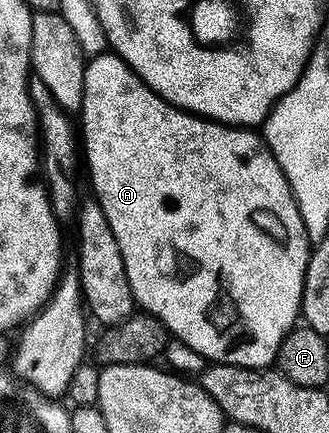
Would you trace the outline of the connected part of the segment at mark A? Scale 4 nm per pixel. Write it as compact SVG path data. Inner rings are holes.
M112 51L88 58L79 119L81 119L79 137L83 142L83 161L84 164L85 161L89 164L89 181L94 189L92 192L107 217L111 231L114 232L115 242L119 245L134 302L144 312L157 317L168 332L174 338L177 336L191 352L206 357L204 359L206 362L239 365L243 369L264 369L272 366L277 360L277 352L284 337L298 324L301 317L301 296L311 242L305 233L305 224L299 215L291 187L275 155L265 144L264 136L249 127L223 125L220 121L210 121L207 117L199 117L196 113L187 113L183 109L175 108L151 87L147 87L147 83L143 83L139 74Z

